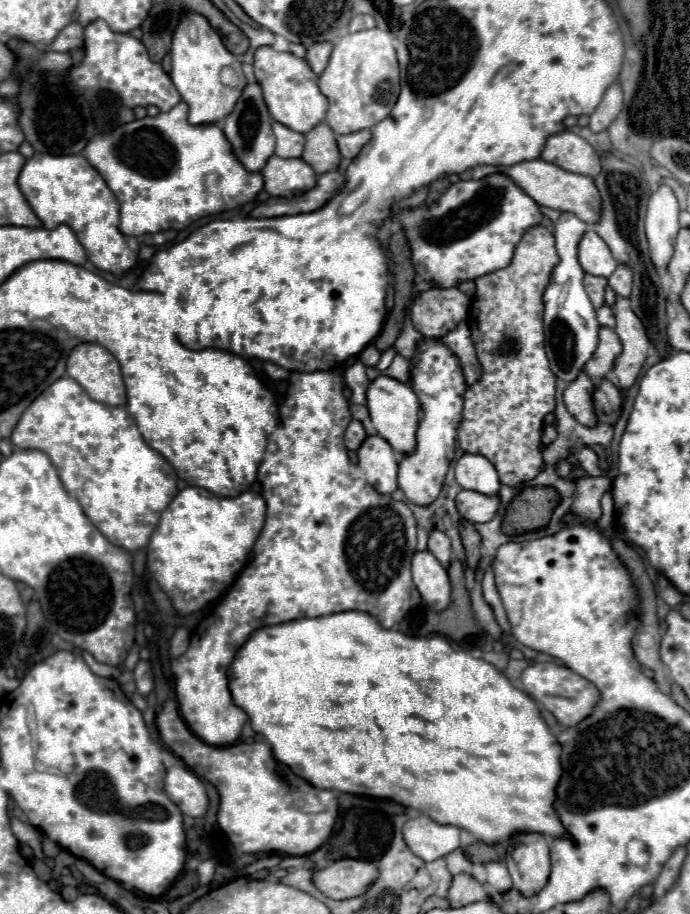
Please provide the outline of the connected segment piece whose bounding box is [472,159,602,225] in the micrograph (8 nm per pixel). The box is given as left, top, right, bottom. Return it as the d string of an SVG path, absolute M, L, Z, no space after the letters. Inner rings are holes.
M534 159L534 161L522 161L518 165L512 165L512 167L490 167L490 165L476 165L472 169L472 177L474 179L482 179L490 173L496 173L496 171L502 171L506 175L510 175L516 185L520 185L538 205L544 205L544 207L552 207L552 209L558 209L558 211L568 211L568 213L574 213L578 219L582 219L584 223L588 225L596 225L596 221L600 219L600 193L596 189L596 183L592 177L588 175L578 175L578 173L570 173L566 169L560 169L558 165L552 165L544 159Z

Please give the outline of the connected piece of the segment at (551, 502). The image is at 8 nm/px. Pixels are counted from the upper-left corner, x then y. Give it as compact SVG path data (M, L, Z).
M526 487L506 509L502 531L510 537L522 535L522 531L536 531L550 523L550 517L560 503L560 495L554 487L538 489Z

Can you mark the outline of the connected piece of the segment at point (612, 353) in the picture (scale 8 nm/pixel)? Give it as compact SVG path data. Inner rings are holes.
M600 327L600 341L598 349L594 351L592 359L586 363L584 371L594 379L602 381L608 371L612 371L616 357L620 355L620 337L616 337L616 331L610 327Z

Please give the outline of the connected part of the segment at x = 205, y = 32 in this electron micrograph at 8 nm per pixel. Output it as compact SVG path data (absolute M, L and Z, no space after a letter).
M184 13L172 35L172 71L170 77L188 103L188 121L192 125L220 123L228 113L232 113L240 93L246 87L246 77L242 73L242 63L224 47L222 37L208 25L206 17L200 13Z

